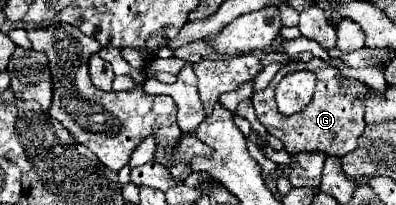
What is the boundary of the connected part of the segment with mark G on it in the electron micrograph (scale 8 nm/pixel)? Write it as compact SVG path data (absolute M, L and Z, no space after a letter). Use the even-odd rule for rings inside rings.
M311 58L309 62L289 62L289 64L281 66L281 70L285 70L285 72L277 72L265 90L257 90L251 96L255 114L257 114L259 122L269 130L269 134L279 138L283 142L285 150L291 154L299 154L303 150L323 150L333 156L345 156L345 154L353 152L357 148L357 138L365 130L363 112L365 112L365 100L371 96L369 86L365 82L341 76L339 72L335 72L335 68L331 68L321 58ZM297 70L315 72L317 88L315 88L311 104L307 104L303 108L303 112L297 112L295 116L283 116L283 114L279 114L277 104L273 100L273 90L275 90L275 84L285 74Z

